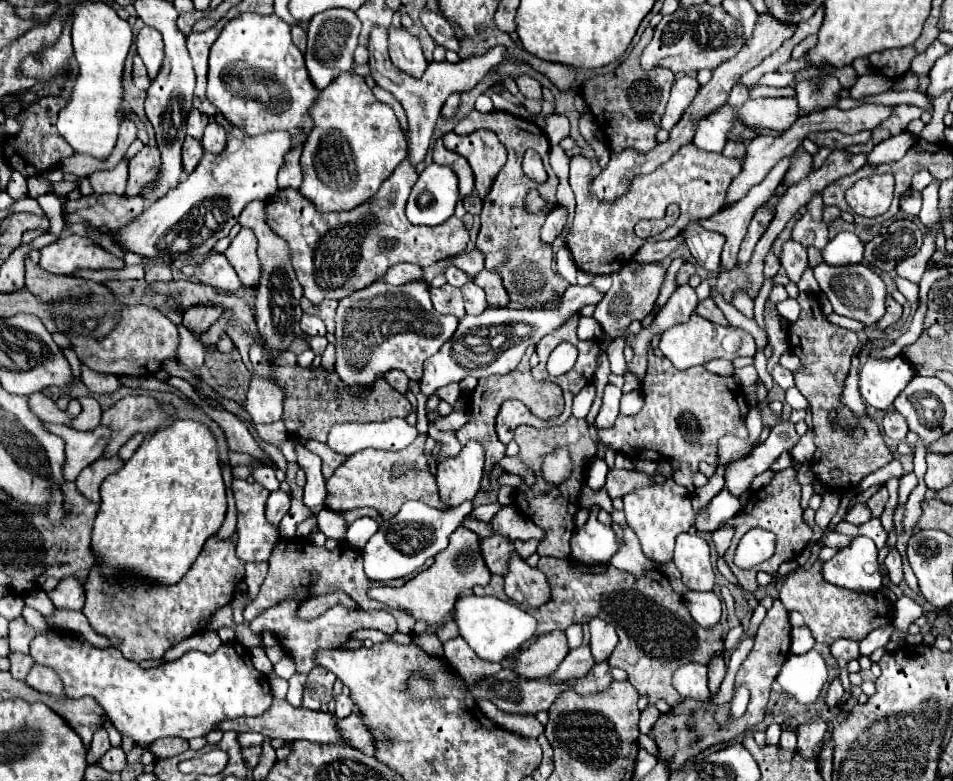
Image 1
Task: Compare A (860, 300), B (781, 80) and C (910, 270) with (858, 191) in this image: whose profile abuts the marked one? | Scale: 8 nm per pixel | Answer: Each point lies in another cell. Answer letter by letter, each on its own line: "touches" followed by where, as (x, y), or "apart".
A: apart
B: apart
C: apart

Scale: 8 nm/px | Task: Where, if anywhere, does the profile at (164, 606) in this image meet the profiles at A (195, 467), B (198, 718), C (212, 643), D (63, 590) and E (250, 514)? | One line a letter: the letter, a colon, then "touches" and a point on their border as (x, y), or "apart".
A: touches (145, 580)
B: touches (123, 655)
C: touches (181, 641)
D: touches (84, 598)
E: touches (237, 555)

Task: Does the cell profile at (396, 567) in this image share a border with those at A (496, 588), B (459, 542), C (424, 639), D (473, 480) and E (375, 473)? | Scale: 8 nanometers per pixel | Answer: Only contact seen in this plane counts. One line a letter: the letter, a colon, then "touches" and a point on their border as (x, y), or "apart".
A: apart
B: touches (448, 540)
C: apart
D: touches (458, 505)
E: touches (418, 501)

